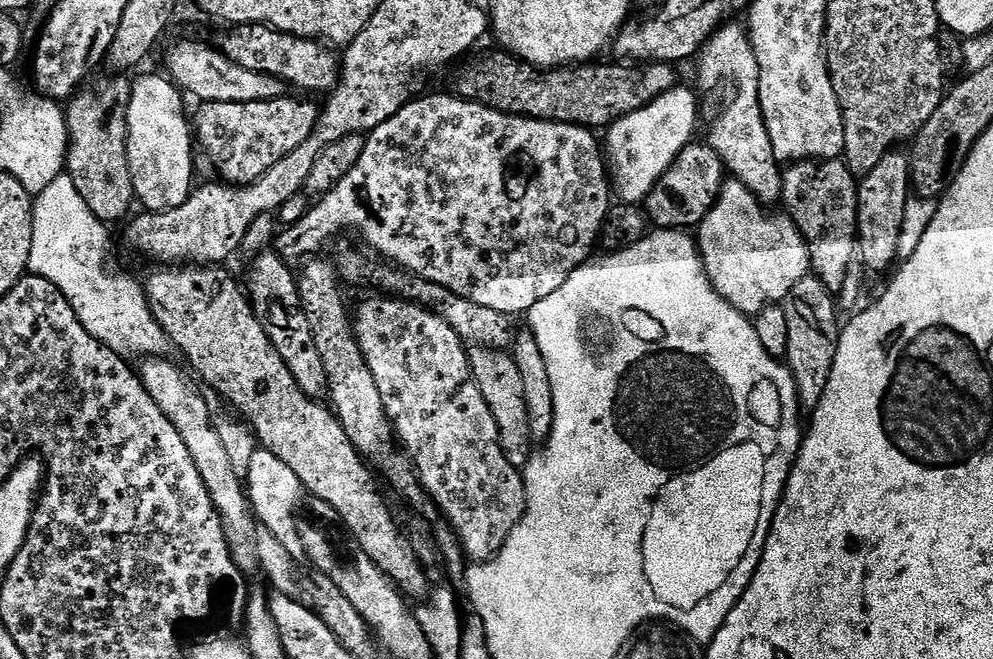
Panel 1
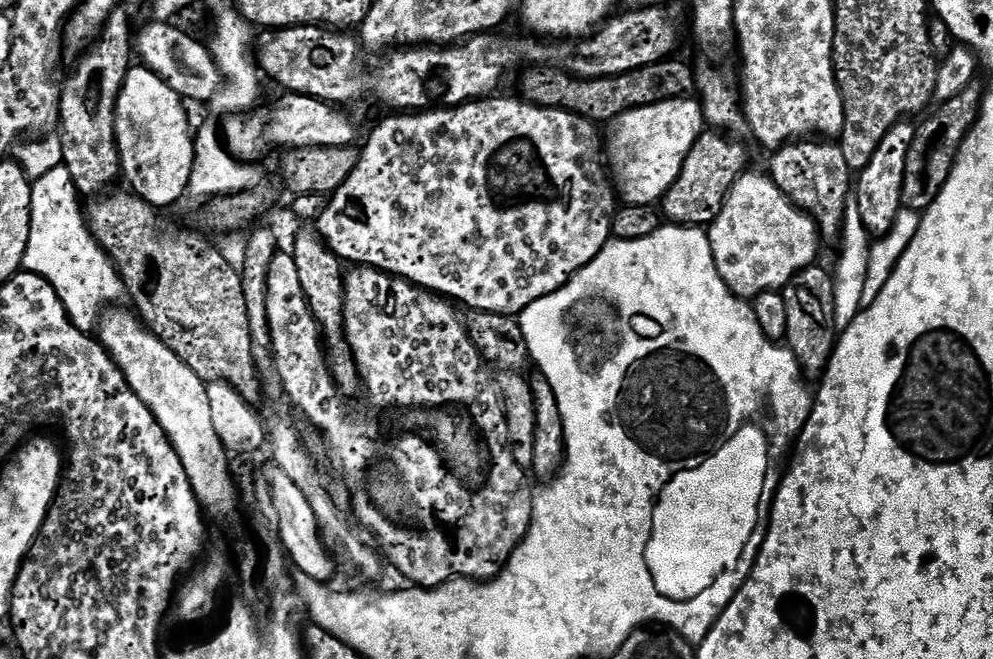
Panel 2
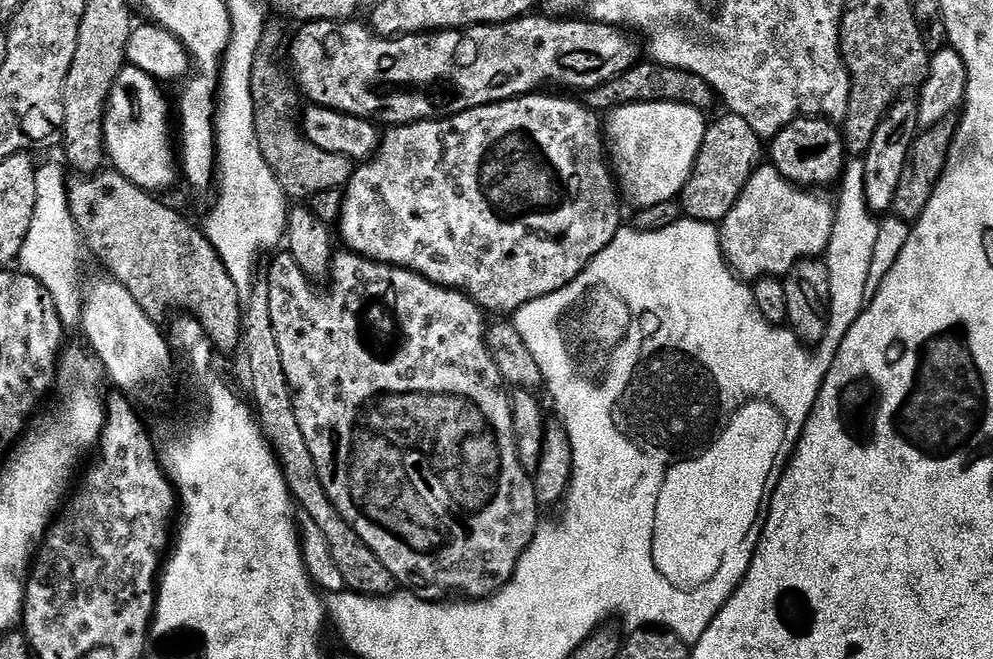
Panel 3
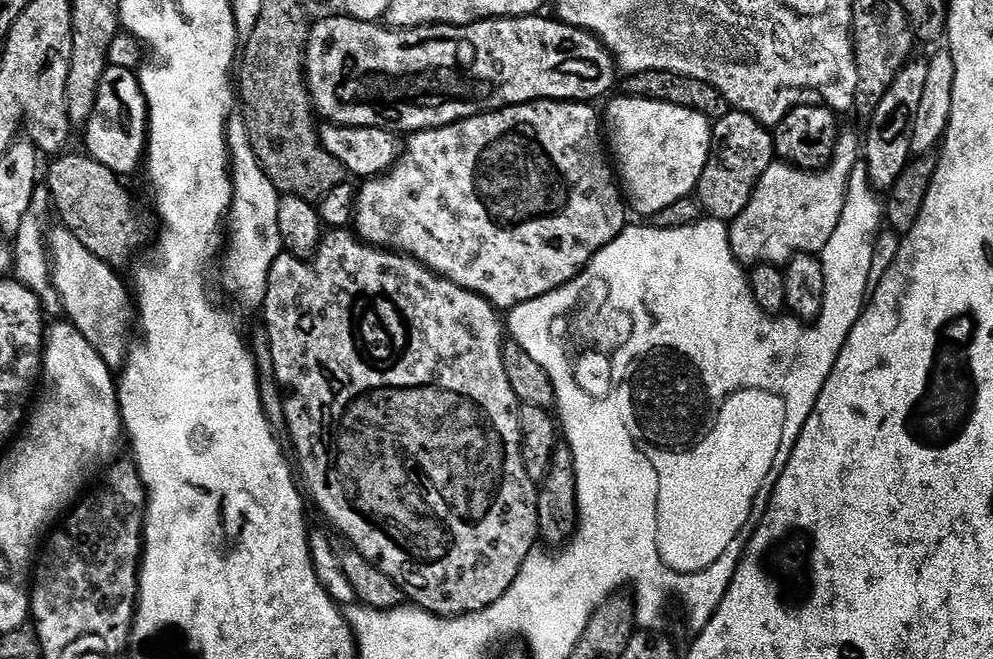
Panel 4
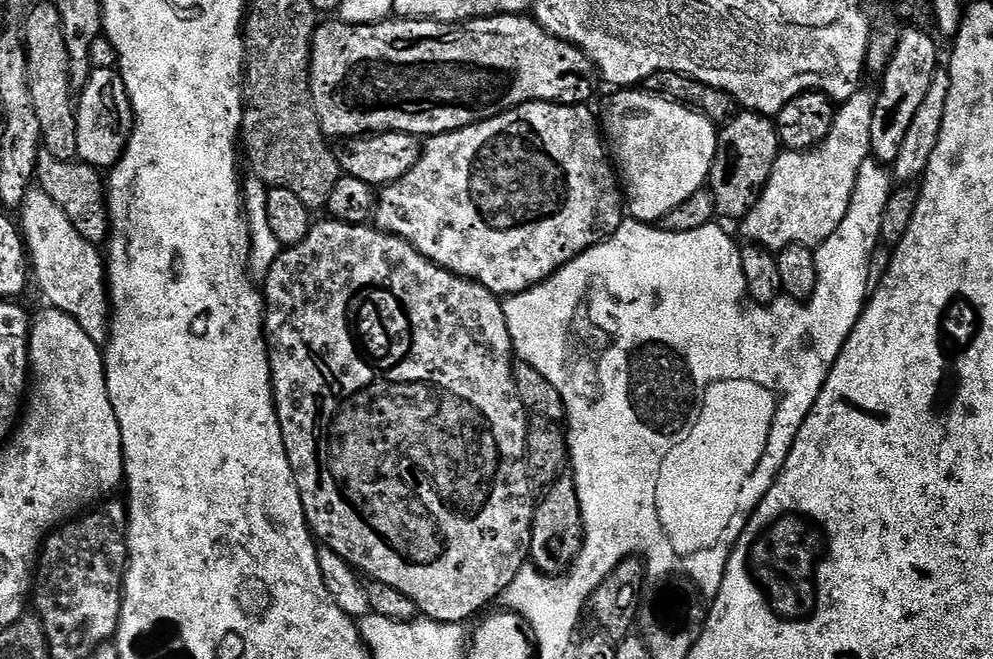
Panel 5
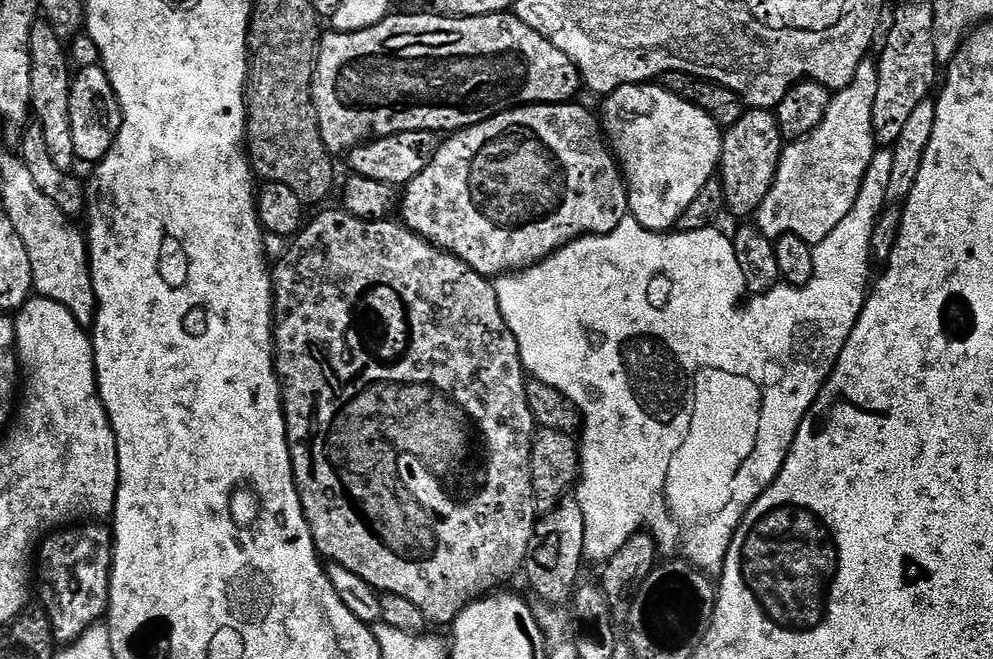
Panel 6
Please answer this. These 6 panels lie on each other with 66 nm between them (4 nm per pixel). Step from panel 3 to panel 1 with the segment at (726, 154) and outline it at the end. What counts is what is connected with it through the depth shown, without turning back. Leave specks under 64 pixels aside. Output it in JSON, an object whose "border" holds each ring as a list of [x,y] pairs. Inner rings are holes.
{"border":[[[688,143],[643,200],[644,215],[647,216],[649,225],[656,230],[699,229],[706,214],[710,214],[715,206],[725,183],[724,162],[710,144]]]}

